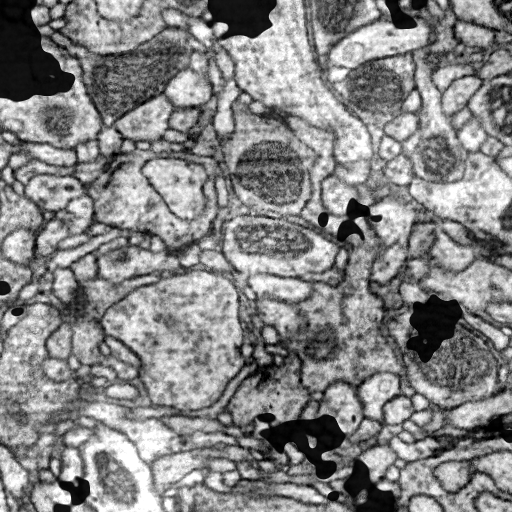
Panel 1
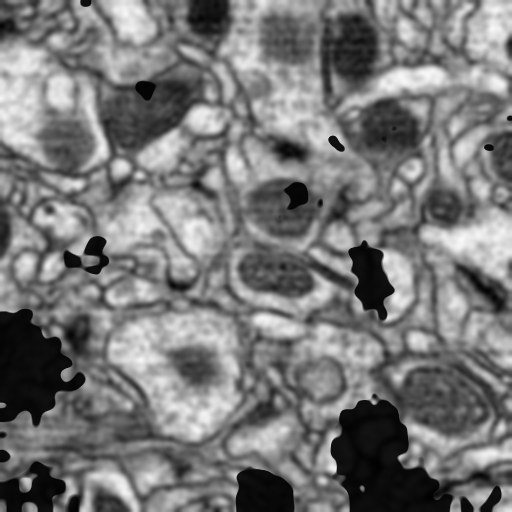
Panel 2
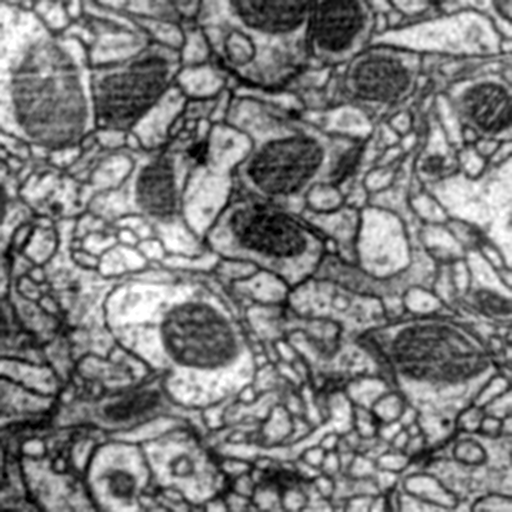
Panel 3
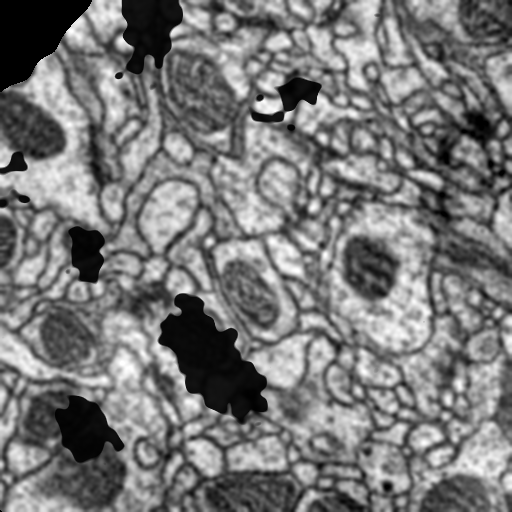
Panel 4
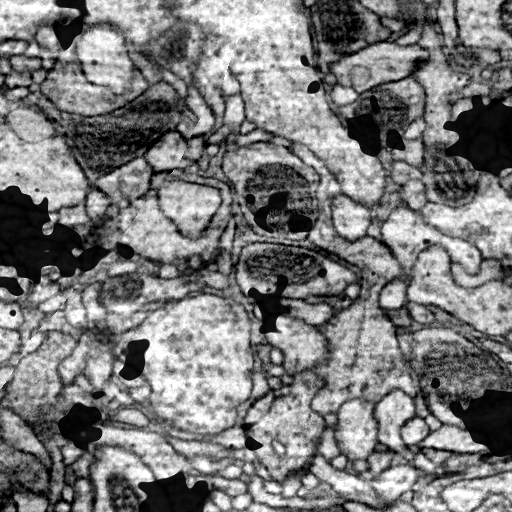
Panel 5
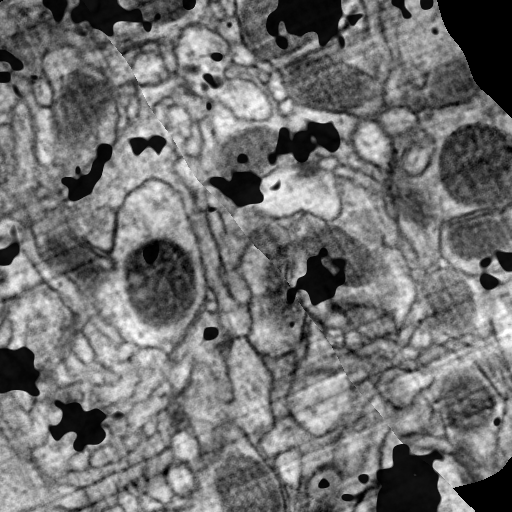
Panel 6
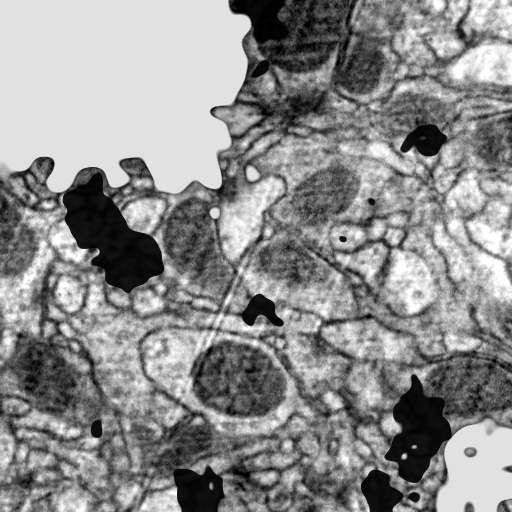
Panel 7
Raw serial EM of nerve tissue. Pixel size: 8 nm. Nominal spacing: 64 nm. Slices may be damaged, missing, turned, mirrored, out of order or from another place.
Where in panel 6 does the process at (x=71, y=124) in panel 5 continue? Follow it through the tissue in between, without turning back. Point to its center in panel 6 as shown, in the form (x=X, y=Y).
(x=322, y=81)

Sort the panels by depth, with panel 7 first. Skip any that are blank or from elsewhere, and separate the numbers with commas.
7, 6, 3, 4, 2, 1, 5

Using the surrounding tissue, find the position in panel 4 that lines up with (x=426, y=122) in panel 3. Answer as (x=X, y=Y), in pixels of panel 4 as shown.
(x=57, y=276)

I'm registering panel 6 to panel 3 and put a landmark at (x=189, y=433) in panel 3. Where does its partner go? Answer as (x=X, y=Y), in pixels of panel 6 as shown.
(x=69, y=314)

